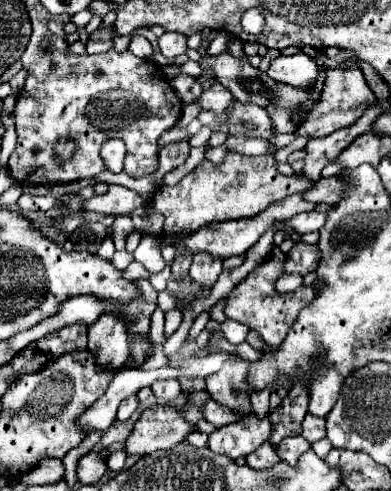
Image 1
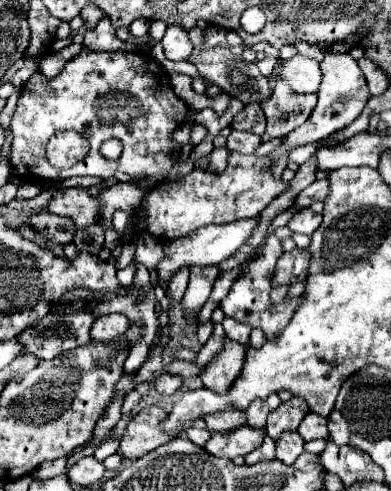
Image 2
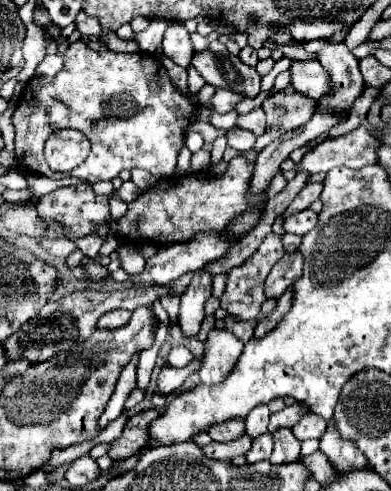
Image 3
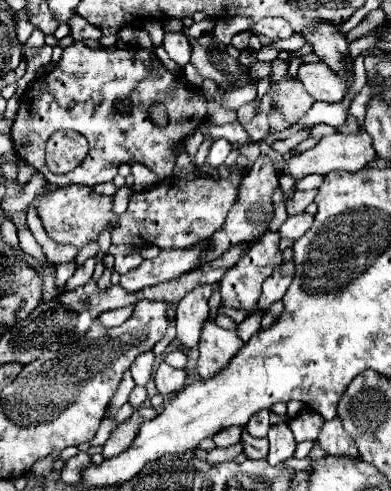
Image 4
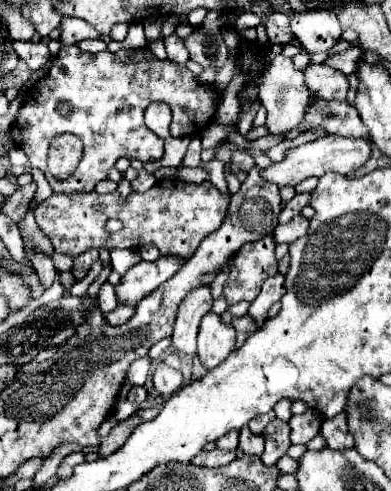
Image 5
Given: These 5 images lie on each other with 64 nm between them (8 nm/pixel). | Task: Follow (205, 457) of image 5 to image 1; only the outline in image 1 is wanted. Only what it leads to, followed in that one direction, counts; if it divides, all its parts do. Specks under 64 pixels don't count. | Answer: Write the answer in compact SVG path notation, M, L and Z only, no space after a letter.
M250 414L242 422L228 424L224 428L214 430L208 438L208 448L216 454L226 454L230 458L238 458L238 456L248 456L268 438L270 438L268 418L258 420L256 416Z

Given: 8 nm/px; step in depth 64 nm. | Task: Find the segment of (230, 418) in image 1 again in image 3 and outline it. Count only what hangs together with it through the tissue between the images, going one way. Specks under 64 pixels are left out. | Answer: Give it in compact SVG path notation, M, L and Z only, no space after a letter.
M228 420L224 424L212 426L208 430L208 434L212 436L214 442L230 442L230 440L236 440L236 438L244 436L244 420Z

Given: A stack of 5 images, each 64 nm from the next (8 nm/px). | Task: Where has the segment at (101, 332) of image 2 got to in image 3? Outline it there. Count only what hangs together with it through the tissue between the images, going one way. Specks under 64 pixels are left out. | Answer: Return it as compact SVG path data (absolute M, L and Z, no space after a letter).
M112 310L112 312L104 314L104 316L98 320L98 328L108 328L108 330L122 328L128 320L130 320L130 312L128 312L128 310Z

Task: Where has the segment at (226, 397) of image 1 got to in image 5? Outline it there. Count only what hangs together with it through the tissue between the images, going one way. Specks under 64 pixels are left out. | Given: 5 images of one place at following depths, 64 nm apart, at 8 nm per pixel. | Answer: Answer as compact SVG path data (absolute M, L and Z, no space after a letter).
M210 310L202 318L198 332L198 356L204 368L212 370L218 364L222 364L234 350L234 342L236 342L234 328L230 324L224 324L220 314Z

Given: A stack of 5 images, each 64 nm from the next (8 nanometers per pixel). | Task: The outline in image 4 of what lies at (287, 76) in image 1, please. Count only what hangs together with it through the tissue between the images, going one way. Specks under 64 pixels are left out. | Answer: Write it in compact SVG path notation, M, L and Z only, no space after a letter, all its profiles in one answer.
M324 62L302 64L298 70L298 78L304 84L306 92L320 102L340 102L346 94L346 84L328 68Z

